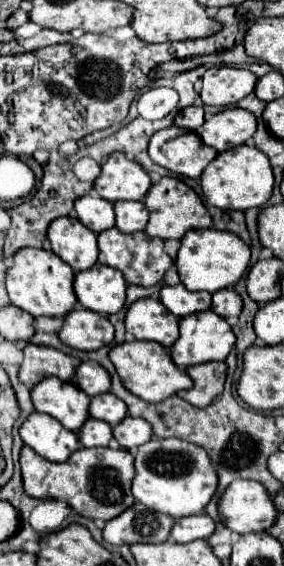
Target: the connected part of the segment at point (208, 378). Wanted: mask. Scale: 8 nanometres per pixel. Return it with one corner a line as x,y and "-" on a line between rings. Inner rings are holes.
215,361
191,365
187,367
187,375
193,379
193,387
187,391
179,391
177,395
195,407
207,407
217,395
223,393
227,365

